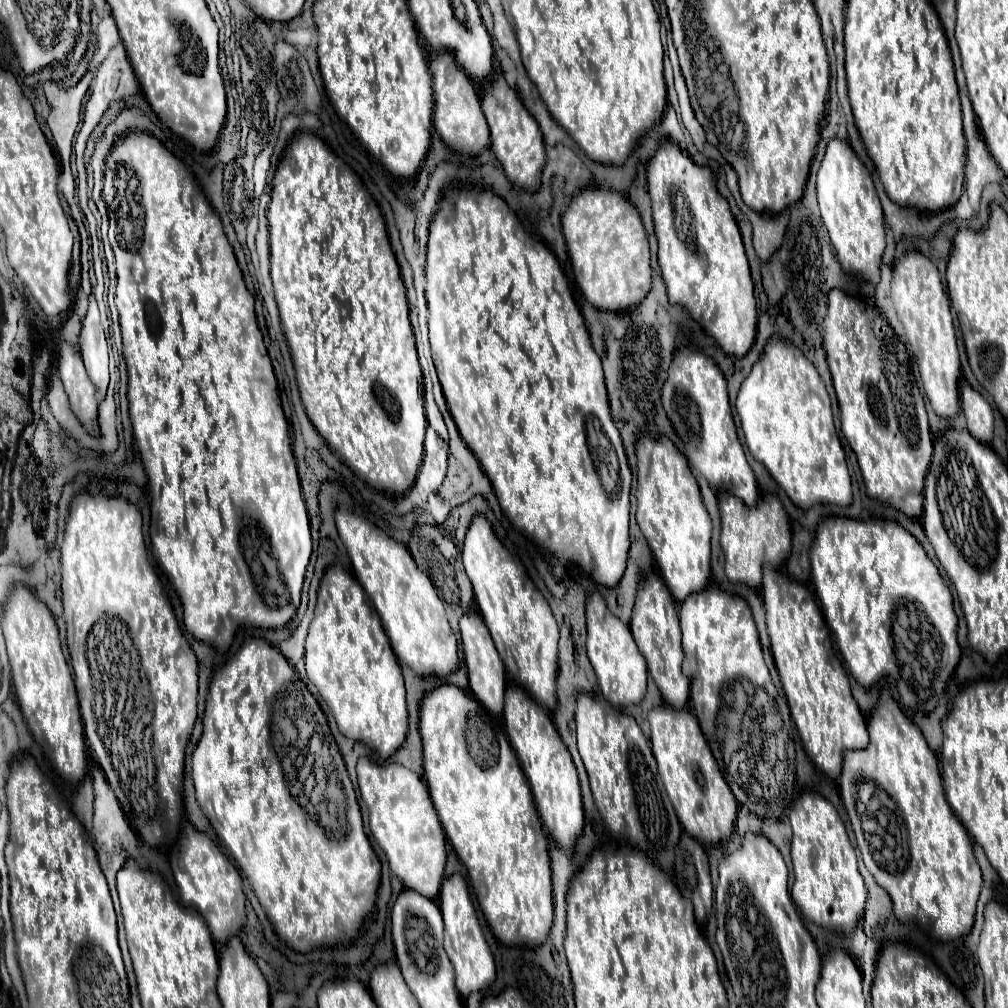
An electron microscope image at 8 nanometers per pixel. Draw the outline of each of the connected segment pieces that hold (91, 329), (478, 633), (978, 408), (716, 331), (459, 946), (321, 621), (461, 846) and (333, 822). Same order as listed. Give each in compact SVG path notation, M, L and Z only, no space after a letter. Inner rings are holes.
M89 296L89 310L83 318L81 334L79 334L79 350L87 368L89 378L93 380L97 388L99 400L105 396L107 384L109 384L109 352L107 352L107 340L101 326L99 308L93 296Z
M469 610L467 614L461 616L459 620L461 628L461 640L463 640L463 652L465 652L465 664L469 672L469 686L475 694L475 698L491 712L491 714L501 714L503 710L503 692L505 692L505 666L493 646L491 634L479 616L477 610Z
M961 382L959 400L963 406L971 436L975 436L979 442L989 444L993 438L993 410L987 404L987 400L969 382Z
M663 140L655 156L647 164L647 192L653 202L653 222L659 242L659 266L661 276L667 284L669 300L673 304L685 306L691 318L695 318L727 354L745 356L753 346L757 332L753 280L739 226L729 210L727 200L717 190L715 174L709 168L695 164L675 142Z
M453 874L451 878L445 878L439 894L439 908L445 920L445 952L455 968L455 984L459 994L469 996L471 992L491 986L495 982L495 962L485 942L473 902L469 898L467 882L461 874Z
M329 566L321 580L315 616L309 626L305 642L305 666L309 680L317 686L321 698L331 708L341 734L365 742L383 758L389 758L407 736L407 706L405 706L405 680L397 658L389 646L389 638L369 606L361 584L339 566Z
M443 684L429 694L425 694L421 702L421 722L419 734L423 740L423 770L425 782L447 834L447 840L455 848L459 860L467 866L471 886L475 890L477 902L489 922L493 934L503 944L533 944L539 946L545 942L551 920L553 920L553 902L551 902L551 868L549 868L549 842L543 834L541 818L535 810L533 794L529 782L519 766L519 760L513 748L501 748L501 758L495 768L483 770L479 768L471 756L467 754L467 744L463 738L465 720L469 714L479 712L479 702L471 698L465 690Z
M255 638L253 642L249 642L247 646L241 648L239 656L235 656L227 666L223 666L221 670L217 670L213 674L211 684L209 684L209 694L207 694L205 716L203 716L203 736L201 736L201 740L199 740L199 744L197 744L195 752L193 752L193 770L191 770L191 774L193 774L195 792L197 792L197 802L199 802L201 810L203 810L203 814L209 818L211 826L219 834L219 840L225 844L225 848L229 850L231 858L239 864L241 872L251 882L251 886L253 886L253 890L255 890L255 894L257 894L257 898L259 898L267 918L271 920L275 932L279 934L279 938L289 948L293 948L297 952L309 952L309 950L317 948L317 946L337 944L341 940L351 940L355 936L355 932L357 932L357 926L361 922L365 922L365 918L373 910L373 904L375 904L375 898L377 898L377 888L379 888L381 864L379 864L377 856L373 854L373 850L369 846L369 840L365 836L363 820L361 820L361 812L359 812L359 804L357 804L357 796L355 796L353 784L351 784L351 780L347 776L341 752L339 752L337 744L331 738L329 724L327 724L327 718L325 718L321 706L313 698L313 694L307 690L305 682L297 676L295 668L287 662L287 658L277 648L273 648L269 642L265 642L261 638ZM309 738L313 738L315 752L309 748L311 746ZM331 838L339 840L339 844L333 846L333 848L331 848L331 844L333 844Z

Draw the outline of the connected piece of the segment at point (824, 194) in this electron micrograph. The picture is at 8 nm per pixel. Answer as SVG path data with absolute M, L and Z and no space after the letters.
M831 138L827 142L827 152L817 174L817 196L823 224L829 230L837 260L841 262L843 270L877 282L881 256L885 252L883 210L875 192L871 172L853 152L849 142L841 138Z

